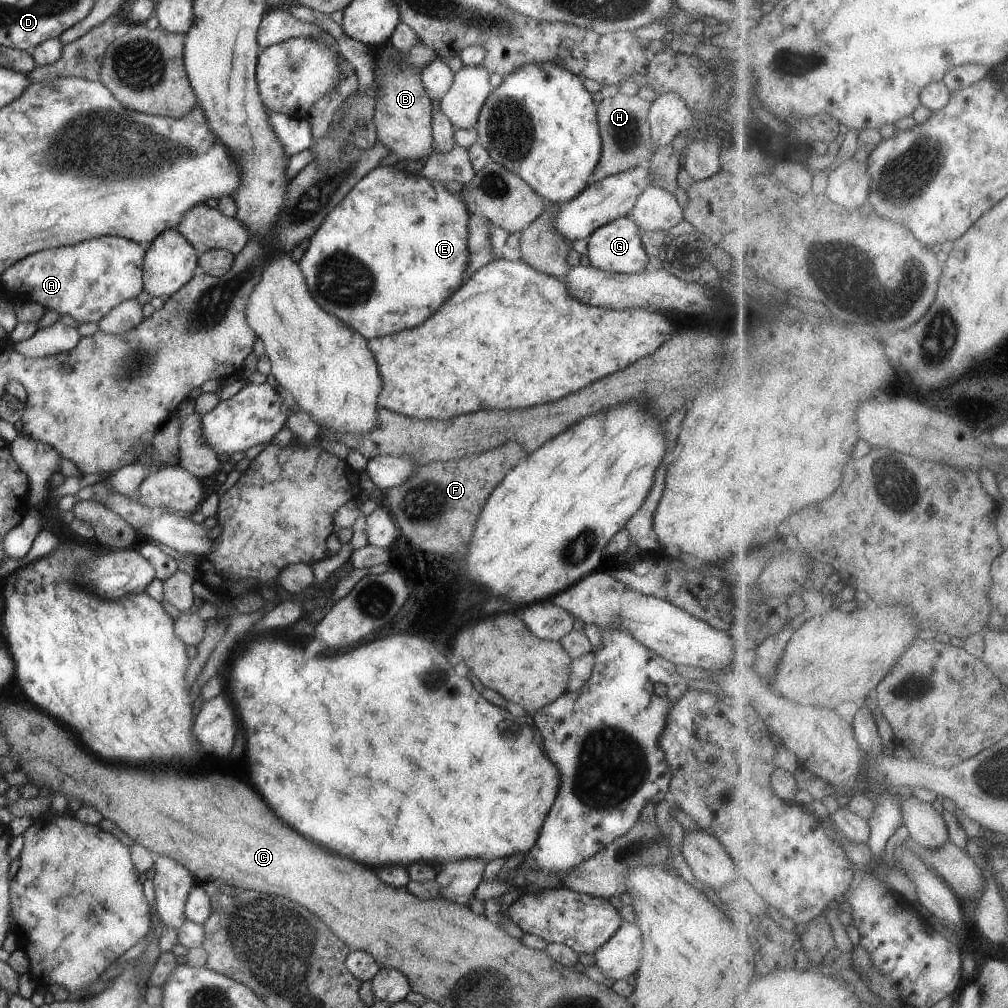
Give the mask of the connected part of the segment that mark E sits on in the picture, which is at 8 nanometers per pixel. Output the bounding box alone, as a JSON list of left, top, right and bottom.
[300,165,470,340]

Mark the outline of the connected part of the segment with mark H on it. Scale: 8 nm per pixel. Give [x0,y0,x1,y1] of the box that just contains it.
[593,93,657,180]

